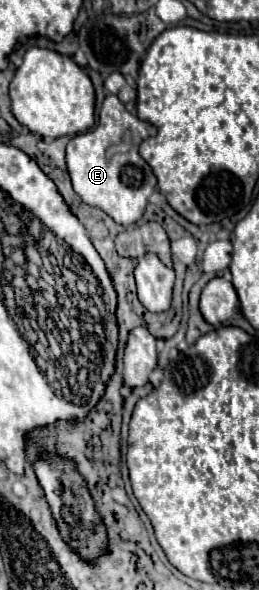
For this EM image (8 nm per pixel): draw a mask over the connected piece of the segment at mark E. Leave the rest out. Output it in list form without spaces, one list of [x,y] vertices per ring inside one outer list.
[[[106,95],[98,115],[98,125],[76,135],[66,149],[66,163],[74,191],[84,203],[102,209],[120,225],[134,225],[140,221],[148,197],[156,189],[156,175],[138,153],[140,143],[148,139],[150,133],[154,133],[150,123],[128,113],[118,97]]]

